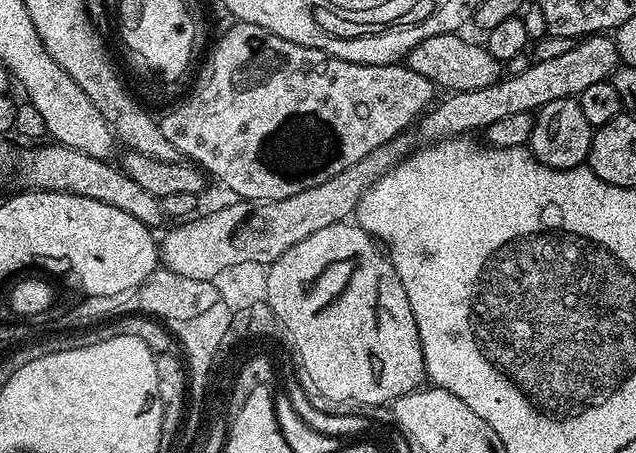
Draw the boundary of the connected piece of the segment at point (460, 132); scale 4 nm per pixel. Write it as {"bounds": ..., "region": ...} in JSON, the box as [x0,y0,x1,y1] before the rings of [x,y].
{"bounds":[420,34,620,144],"region":[[[611,34],[583,36],[579,41],[573,42],[572,48],[566,53],[553,57],[550,61],[532,61],[529,68],[517,76],[505,74],[496,83],[487,85],[484,89],[445,94],[445,99],[440,104],[437,102],[420,116],[420,135],[424,138],[423,142],[429,144],[438,143],[442,139],[454,139],[467,136],[469,133],[483,132],[485,127],[494,125],[494,121],[499,121],[502,117],[527,111],[535,113],[550,101],[575,99],[580,96],[582,89],[611,80],[612,74],[619,66],[620,54]]]}

